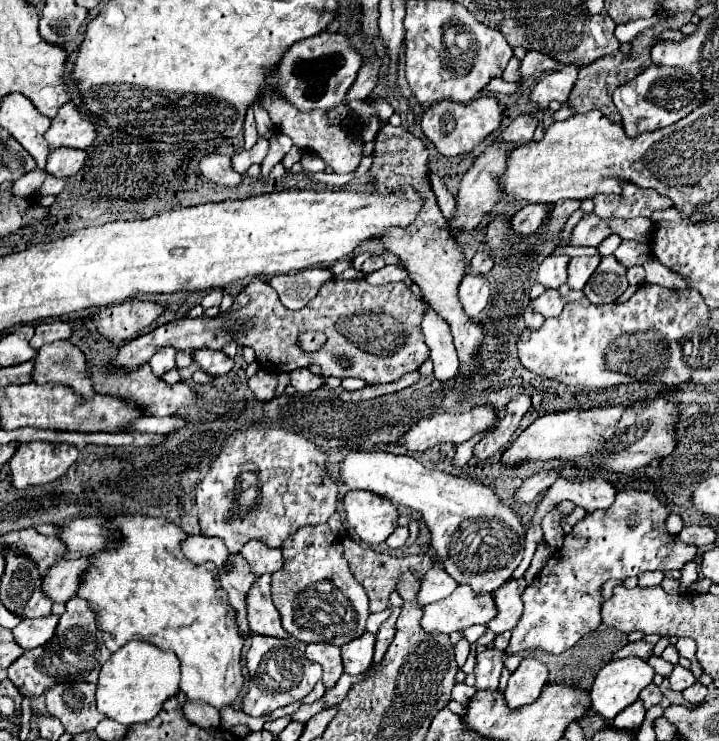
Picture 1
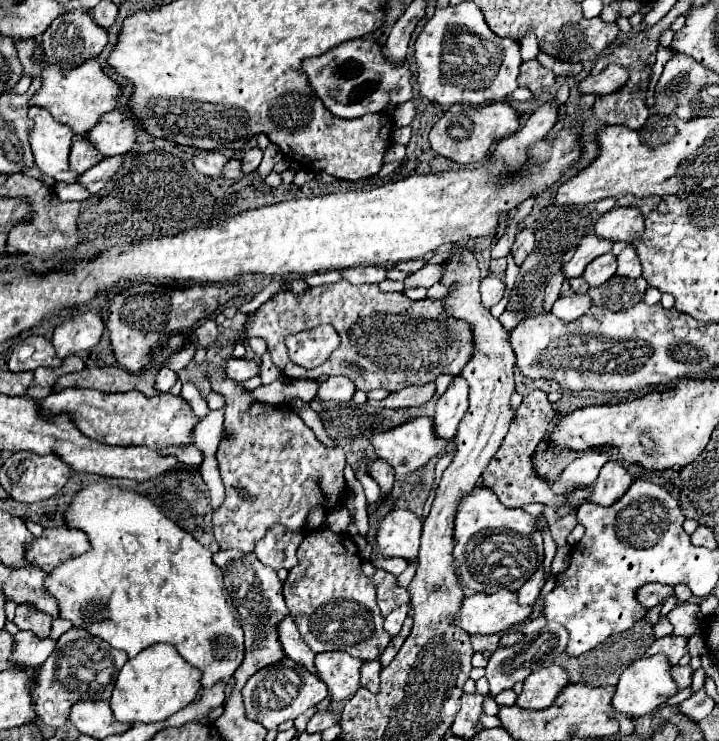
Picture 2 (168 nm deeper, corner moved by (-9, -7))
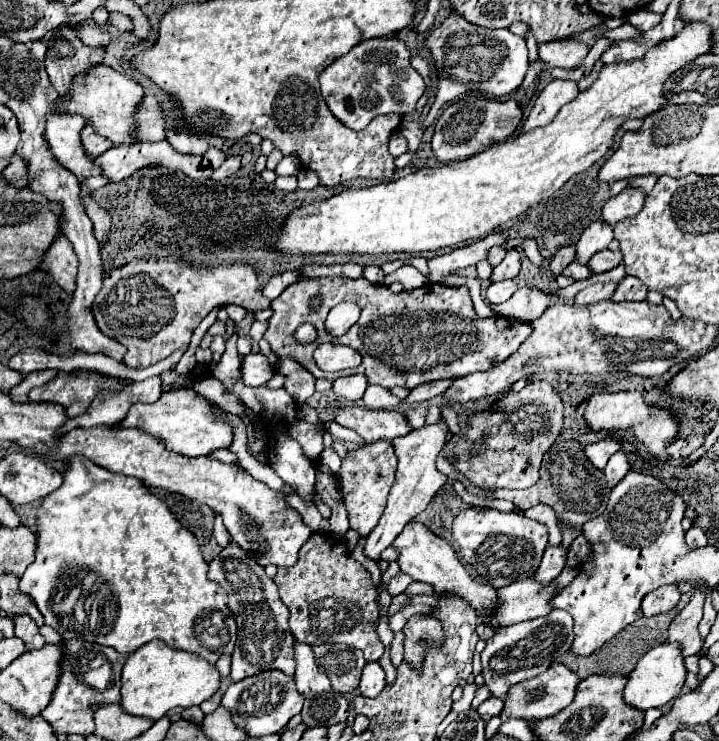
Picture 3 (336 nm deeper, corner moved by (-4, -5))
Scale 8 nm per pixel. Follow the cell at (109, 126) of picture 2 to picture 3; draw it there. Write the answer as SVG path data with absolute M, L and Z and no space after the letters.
M147 95L141 105L139 111L135 113L137 119L137 135L143 141L163 141L165 139L165 119L163 119L163 111L161 105L155 97Z

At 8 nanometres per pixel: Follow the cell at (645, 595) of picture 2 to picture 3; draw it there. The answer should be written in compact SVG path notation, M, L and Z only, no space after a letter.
M677 585L659 587L657 591L651 591L643 599L643 615L651 617L651 615L667 613L667 611L671 611L679 603L679 599L681 599L681 593L679 593Z

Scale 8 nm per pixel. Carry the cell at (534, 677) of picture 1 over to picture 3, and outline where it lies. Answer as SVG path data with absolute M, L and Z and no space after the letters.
M553 663L545 673L541 673L539 677L533 677L531 681L523 681L517 683L515 687L511 687L511 691L507 693L505 699L505 707L501 711L501 719L525 719L525 721L541 721L547 717L557 715L559 711L563 711L575 697L575 689L579 685L579 677L569 671L563 663Z

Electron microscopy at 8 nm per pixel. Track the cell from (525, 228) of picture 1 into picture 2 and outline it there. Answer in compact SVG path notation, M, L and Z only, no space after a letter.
M522 229L516 235L516 241L512 245L512 253L516 257L516 265L522 265L526 255L534 249L534 231L532 229Z

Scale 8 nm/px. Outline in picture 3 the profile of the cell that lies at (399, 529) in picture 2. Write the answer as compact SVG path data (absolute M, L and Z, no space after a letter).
M411 521L403 529L403 533L393 541L393 547L399 549L399 567L403 573L407 573L413 581L423 581L433 587L437 595L457 595L463 601L467 601L475 613L479 615L481 623L491 623L491 611L495 611L497 599L497 589L489 583L477 583L461 565L457 559L455 549L441 537L433 535L425 525Z

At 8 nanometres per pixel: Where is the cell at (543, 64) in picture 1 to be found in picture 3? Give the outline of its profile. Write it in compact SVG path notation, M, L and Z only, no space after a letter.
M563 39L563 41L547 41L539 45L539 59L547 63L547 67L579 67L589 53L589 45L579 39Z

